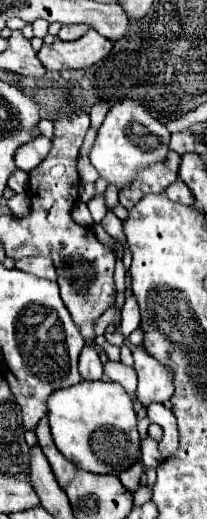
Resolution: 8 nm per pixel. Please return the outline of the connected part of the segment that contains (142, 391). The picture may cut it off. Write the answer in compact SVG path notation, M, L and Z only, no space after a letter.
M131 346L135 364L133 368L137 370L139 376L139 386L133 394L133 400L139 402L143 408L147 408L153 402L163 404L165 400L169 400L173 396L173 376L149 354L145 354L145 350L141 346Z

